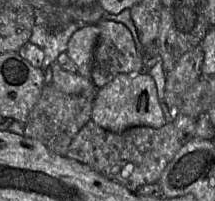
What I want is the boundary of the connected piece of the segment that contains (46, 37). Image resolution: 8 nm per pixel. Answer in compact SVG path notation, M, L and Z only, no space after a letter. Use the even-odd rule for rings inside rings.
M74 21L70 23L63 31L59 33L50 33L41 25L34 25L29 42L40 47L44 52L44 61L41 69L44 72L45 85L51 84L52 70L50 68L57 57L67 51L68 42L75 31L91 25L83 21Z

